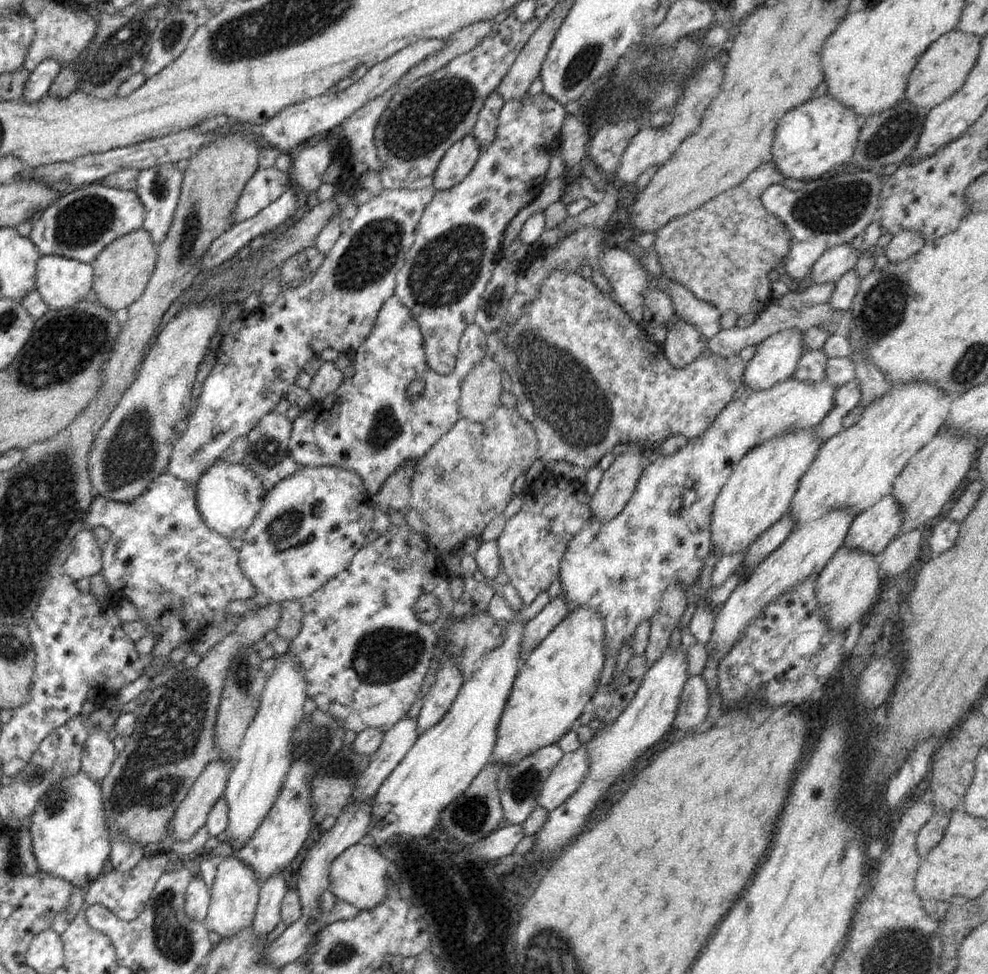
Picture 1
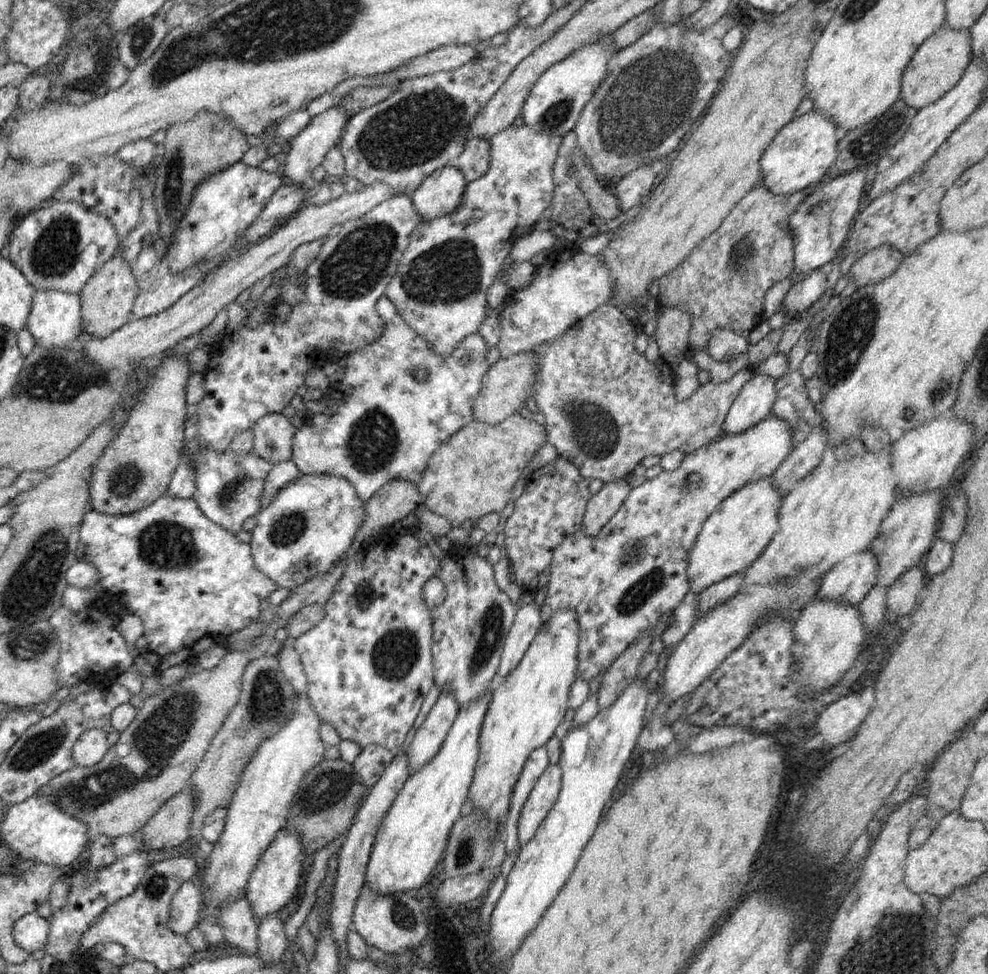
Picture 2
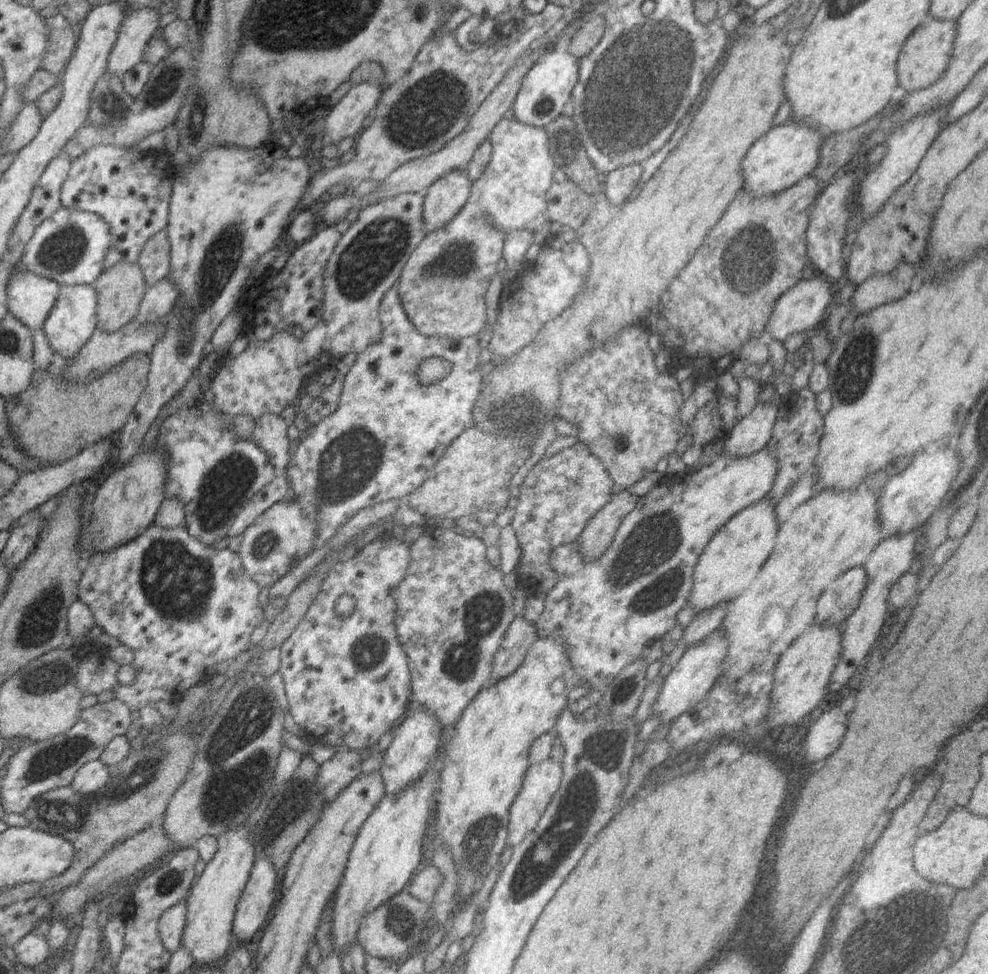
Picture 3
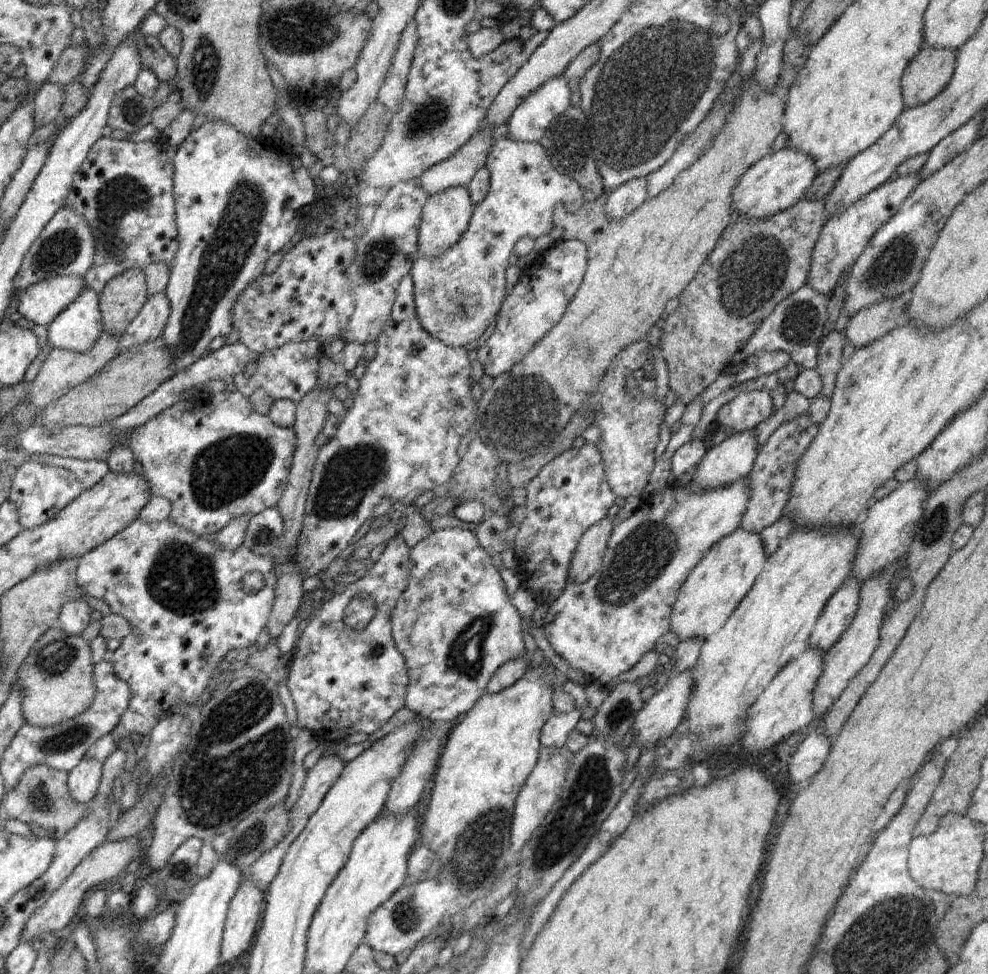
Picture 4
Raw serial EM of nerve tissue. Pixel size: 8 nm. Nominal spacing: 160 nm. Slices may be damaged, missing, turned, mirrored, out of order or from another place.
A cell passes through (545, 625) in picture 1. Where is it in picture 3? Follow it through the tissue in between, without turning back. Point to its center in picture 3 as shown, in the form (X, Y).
(520, 635)

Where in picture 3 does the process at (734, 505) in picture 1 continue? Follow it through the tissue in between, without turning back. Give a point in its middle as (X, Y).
(735, 554)

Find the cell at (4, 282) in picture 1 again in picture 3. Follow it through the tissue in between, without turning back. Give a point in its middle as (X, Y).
(31, 298)

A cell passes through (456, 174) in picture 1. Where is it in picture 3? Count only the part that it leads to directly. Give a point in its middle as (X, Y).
(444, 200)

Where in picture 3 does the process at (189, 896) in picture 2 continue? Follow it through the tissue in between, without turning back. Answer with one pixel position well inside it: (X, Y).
(171, 927)

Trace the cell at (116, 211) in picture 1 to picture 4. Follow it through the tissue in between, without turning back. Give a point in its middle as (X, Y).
(66, 246)

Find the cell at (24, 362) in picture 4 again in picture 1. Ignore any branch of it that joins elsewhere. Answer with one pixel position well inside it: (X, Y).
(4, 330)

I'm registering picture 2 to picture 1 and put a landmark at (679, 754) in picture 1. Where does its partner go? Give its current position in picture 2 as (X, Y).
(653, 760)

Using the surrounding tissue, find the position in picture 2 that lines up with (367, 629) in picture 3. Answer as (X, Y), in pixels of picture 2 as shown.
(392, 635)

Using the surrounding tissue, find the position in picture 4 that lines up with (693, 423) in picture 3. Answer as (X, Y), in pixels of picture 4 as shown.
(686, 424)

